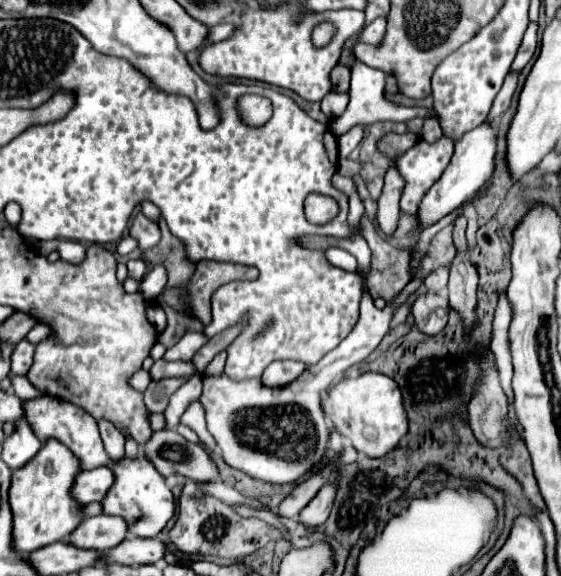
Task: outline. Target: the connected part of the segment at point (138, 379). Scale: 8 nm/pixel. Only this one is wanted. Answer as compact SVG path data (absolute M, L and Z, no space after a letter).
M145 370L135 372L135 374L133 374L133 380L131 380L133 388L137 388L139 392L145 392L145 388L149 386L149 382L151 382L151 374L149 374L149 372L145 372Z

